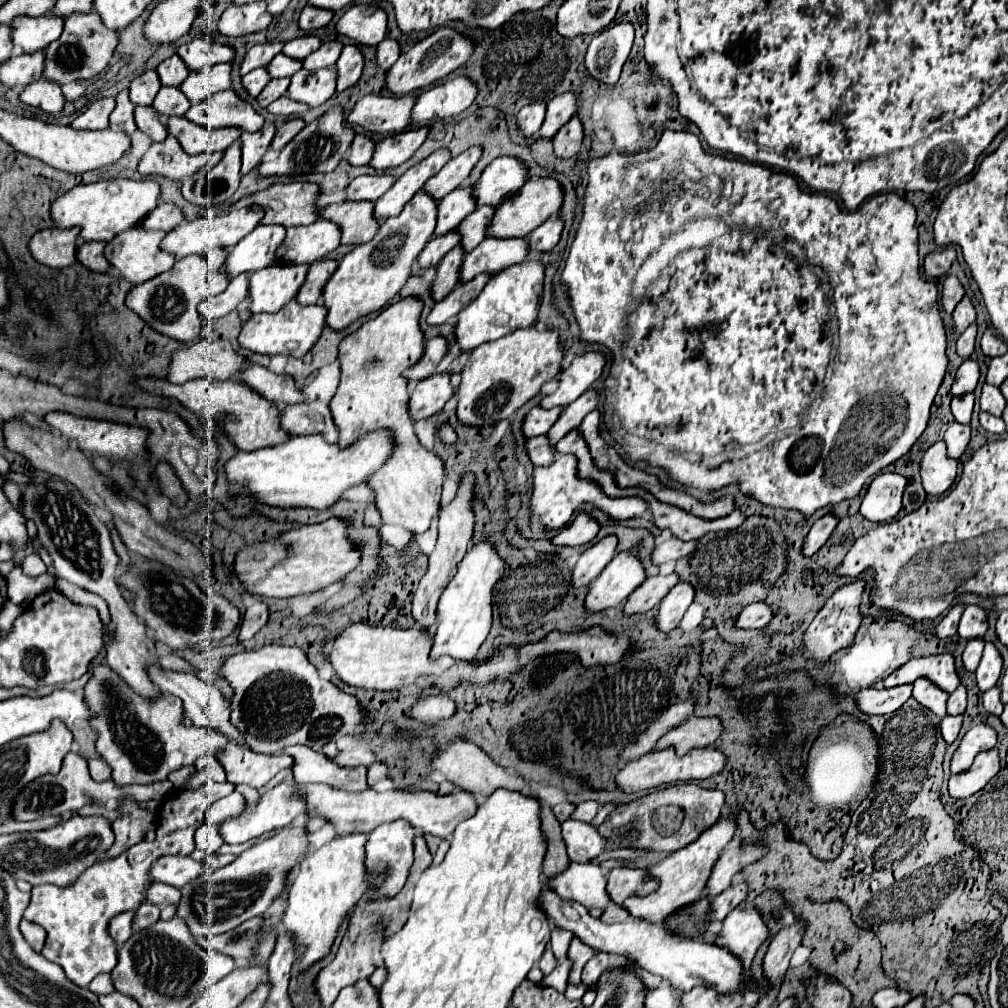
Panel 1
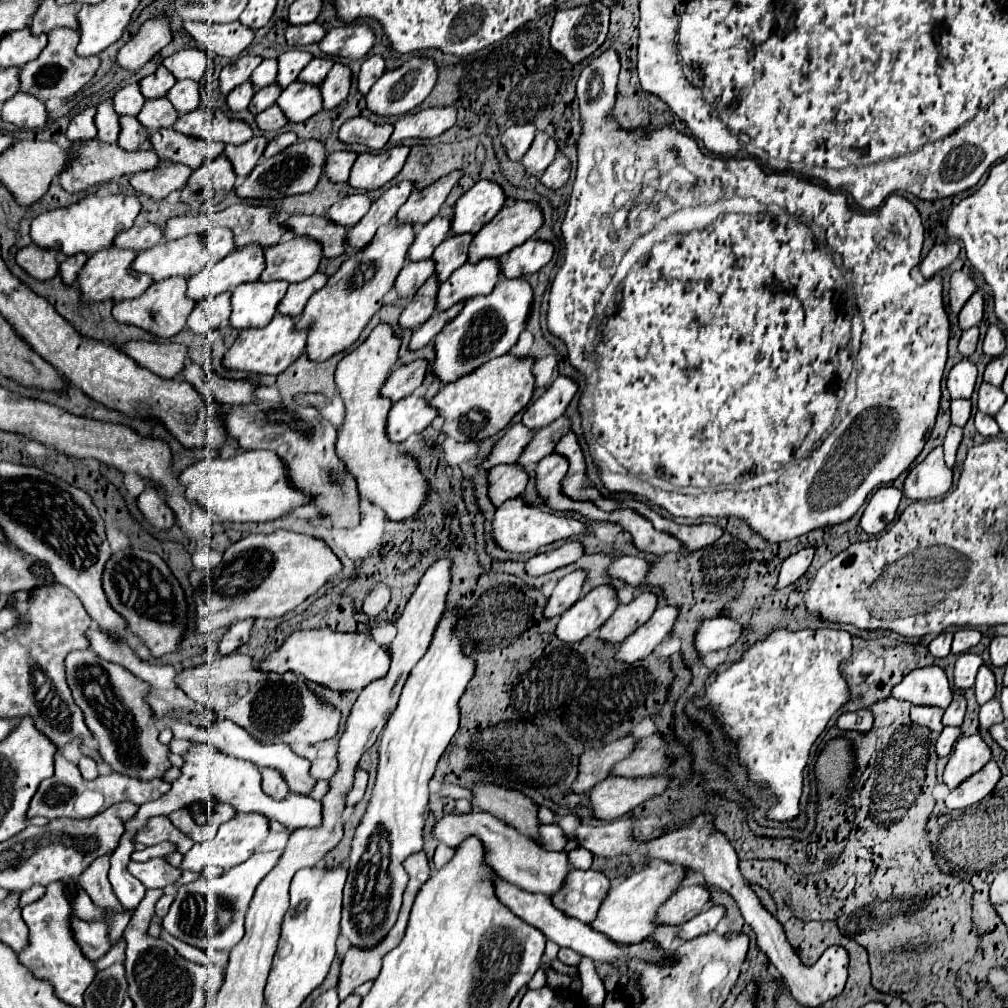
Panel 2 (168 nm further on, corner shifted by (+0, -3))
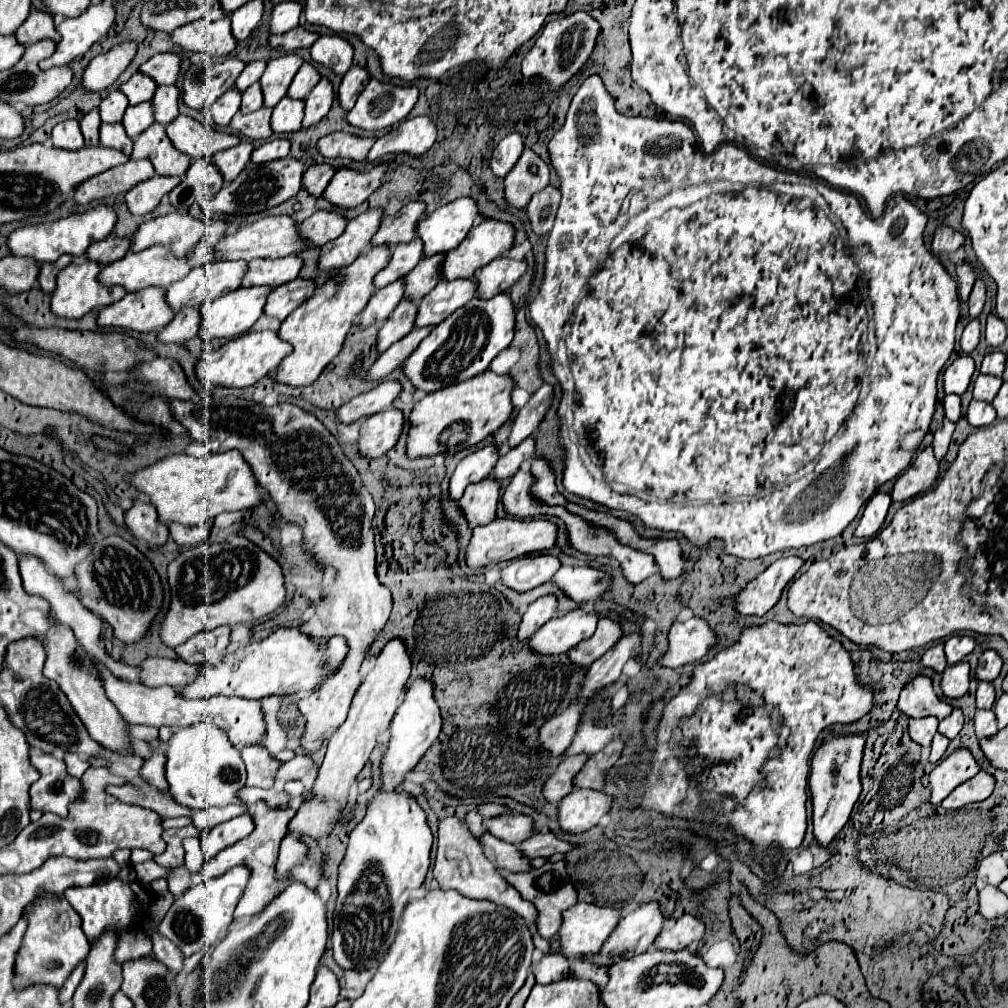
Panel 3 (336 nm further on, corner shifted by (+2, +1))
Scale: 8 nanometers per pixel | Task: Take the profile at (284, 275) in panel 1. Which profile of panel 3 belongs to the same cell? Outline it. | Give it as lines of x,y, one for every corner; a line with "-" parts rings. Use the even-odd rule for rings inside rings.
236,288
212,304
202,304
200,338
236,338
252,328
252,324
264,314
266,298
272,288

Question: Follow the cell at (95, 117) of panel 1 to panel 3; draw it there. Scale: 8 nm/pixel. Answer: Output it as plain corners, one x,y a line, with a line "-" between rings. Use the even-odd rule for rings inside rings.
64,120
54,126
52,130
52,142
58,148
66,150
78,150
84,146
84,136
80,132
80,122
78,120

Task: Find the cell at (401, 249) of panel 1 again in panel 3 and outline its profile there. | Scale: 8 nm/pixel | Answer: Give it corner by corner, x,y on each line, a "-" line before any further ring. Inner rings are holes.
388,244
380,246
370,246
366,254
360,254
352,264
344,266
338,270
336,276
326,280
322,286
316,288
312,298
308,298
292,316
288,316
280,330
278,336
294,346
292,354
286,356
276,372
276,380
292,386
306,386
314,382
320,372
332,362
332,358
338,356
342,350
342,344
358,318
358,314
366,308
368,300
372,298
376,286
374,286
374,276
386,268
386,264
392,258
392,250

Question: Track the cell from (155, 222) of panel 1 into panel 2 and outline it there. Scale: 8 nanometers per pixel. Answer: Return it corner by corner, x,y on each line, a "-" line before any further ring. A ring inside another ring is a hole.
140,222
140,224
132,226
130,230
120,232
112,244
118,248
124,248
124,250
142,252
142,250
156,246
160,240
162,240
162,226
156,226
150,222

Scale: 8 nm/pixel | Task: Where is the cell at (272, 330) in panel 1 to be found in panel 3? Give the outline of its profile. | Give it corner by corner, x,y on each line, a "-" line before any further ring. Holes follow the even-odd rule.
250,330
224,346
220,346
214,352
202,354
196,364
196,376
202,384
214,384
214,386
230,386
230,388
248,388
262,380
268,372
274,372
284,356
292,352
292,344
284,342
278,332
274,330

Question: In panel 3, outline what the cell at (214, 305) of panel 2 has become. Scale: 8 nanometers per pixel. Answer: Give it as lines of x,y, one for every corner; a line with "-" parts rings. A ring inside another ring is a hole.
192,306
192,308
182,308
176,318
158,334
158,338
162,342
174,342
180,344
184,340
190,340
194,336
198,336
200,330
200,308

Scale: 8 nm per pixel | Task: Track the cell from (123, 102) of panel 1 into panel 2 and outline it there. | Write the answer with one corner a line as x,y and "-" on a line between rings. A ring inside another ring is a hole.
104,100
98,108
96,108
96,116
94,116
94,124
98,128
98,134
96,138
100,142
106,142
106,144
114,144
120,130
118,130
118,114
114,112
112,108
112,102
110,100

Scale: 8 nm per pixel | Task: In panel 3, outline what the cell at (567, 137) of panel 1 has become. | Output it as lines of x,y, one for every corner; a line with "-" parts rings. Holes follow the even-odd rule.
552,184
538,190
532,196
528,204
528,216
536,234
548,234
552,230
558,204
560,204
560,190

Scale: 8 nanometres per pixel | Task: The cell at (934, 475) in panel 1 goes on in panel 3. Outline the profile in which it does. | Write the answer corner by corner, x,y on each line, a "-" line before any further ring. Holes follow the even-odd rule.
932,446
924,448
916,456
912,466
896,480
894,490
892,490
892,500
904,502
904,500
910,500
912,496
918,496
930,490
938,480
938,470
940,466
938,466
938,460
934,458

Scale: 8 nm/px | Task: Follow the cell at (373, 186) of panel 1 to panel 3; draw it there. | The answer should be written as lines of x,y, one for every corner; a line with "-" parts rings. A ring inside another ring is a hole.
318,210
310,218
306,218
298,228
300,236
312,242
316,248
324,246
326,242
338,238
348,226
348,218
336,210

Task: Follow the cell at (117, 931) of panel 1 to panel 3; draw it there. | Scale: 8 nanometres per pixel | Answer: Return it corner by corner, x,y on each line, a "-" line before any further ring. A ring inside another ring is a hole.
34,900
28,918
28,930
24,934
24,944
20,956
16,958
16,984
56,984
58,988
66,982
70,972
86,960
90,952
90,942
82,930
82,920
66,900

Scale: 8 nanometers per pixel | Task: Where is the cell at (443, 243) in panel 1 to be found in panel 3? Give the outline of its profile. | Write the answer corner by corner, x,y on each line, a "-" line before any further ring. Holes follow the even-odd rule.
398,278
394,280
392,284
380,288
374,292
372,300
368,302
368,306
364,308
362,316
360,316
360,324
362,326
368,326
368,324
374,324
374,322
384,322
390,312
400,304
400,300
404,298
404,288
406,288
406,282
404,278

